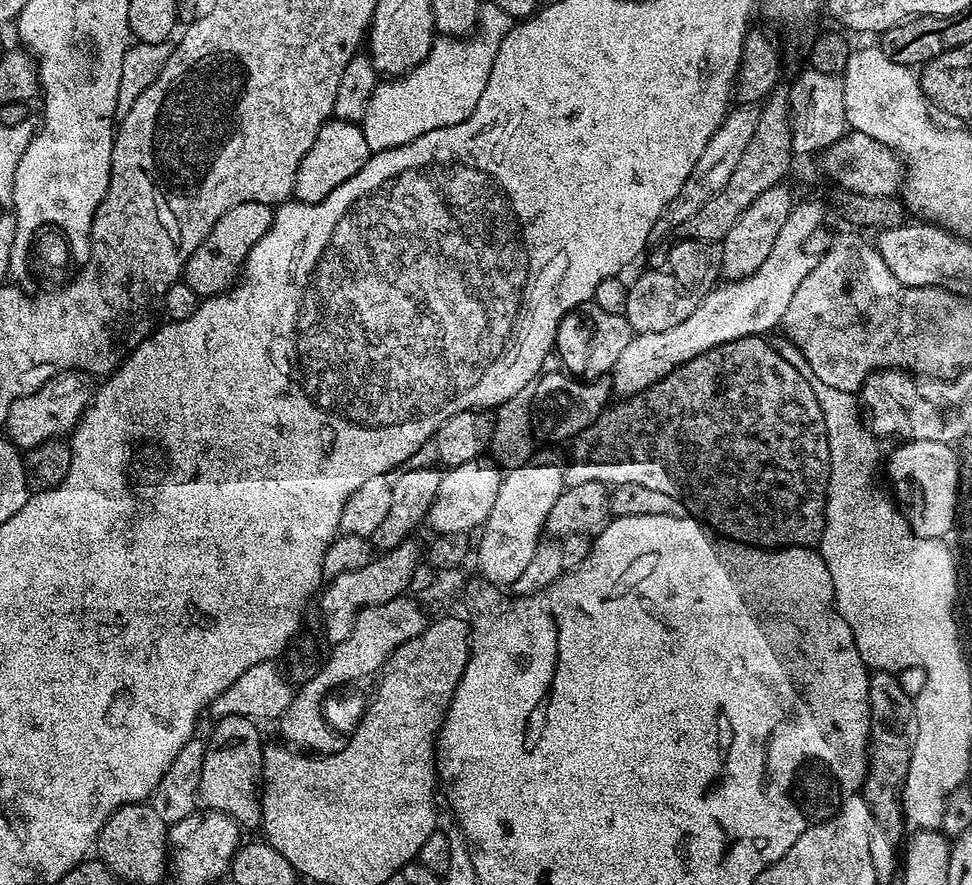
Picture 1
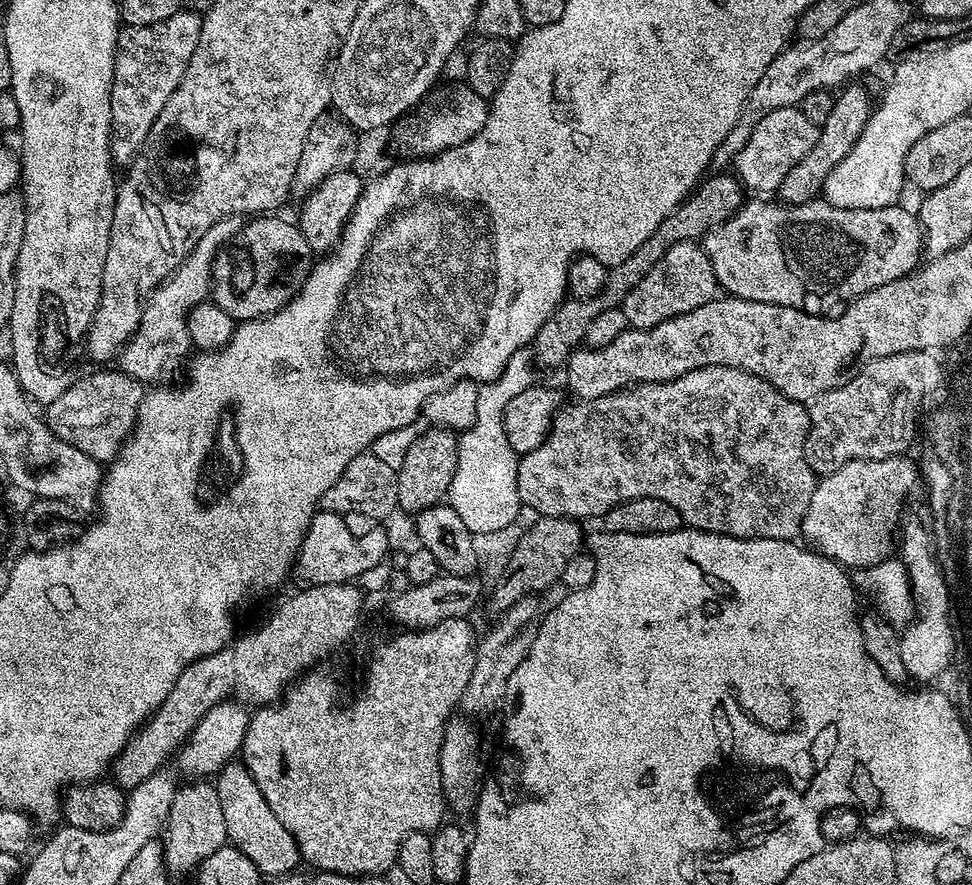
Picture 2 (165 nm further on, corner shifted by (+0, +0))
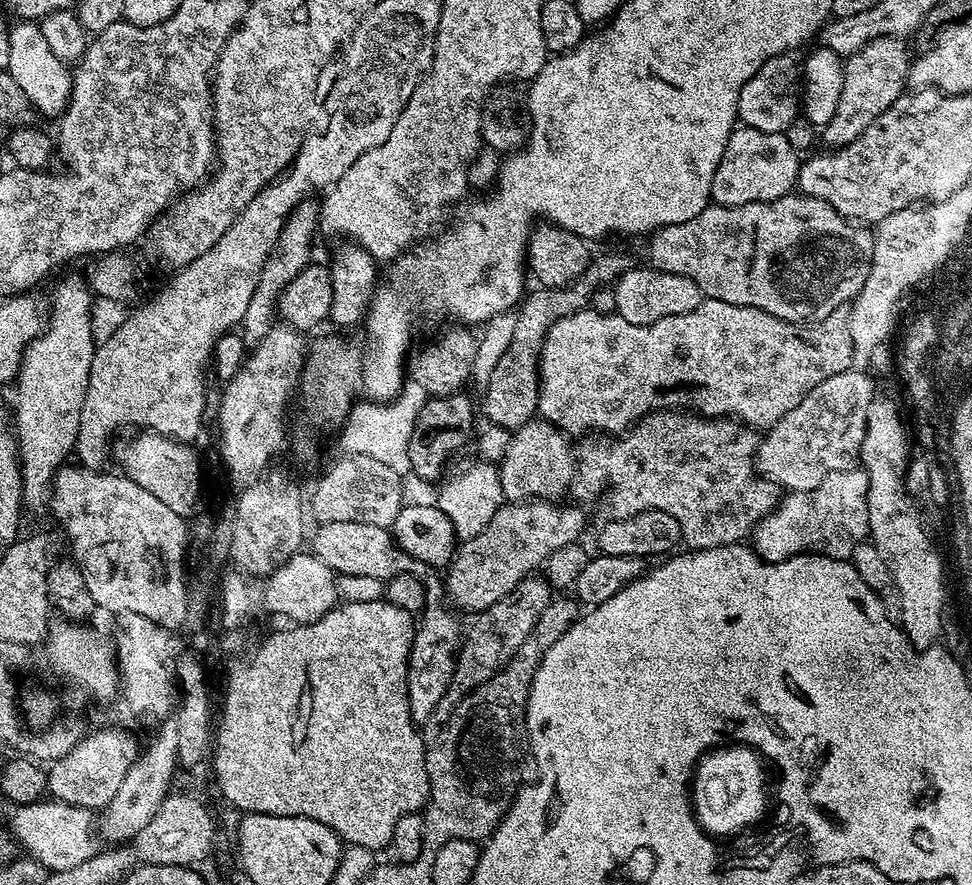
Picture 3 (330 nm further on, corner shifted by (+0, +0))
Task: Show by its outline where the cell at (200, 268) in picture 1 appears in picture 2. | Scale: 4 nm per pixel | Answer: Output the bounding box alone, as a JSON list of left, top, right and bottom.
[210,214,314,322]

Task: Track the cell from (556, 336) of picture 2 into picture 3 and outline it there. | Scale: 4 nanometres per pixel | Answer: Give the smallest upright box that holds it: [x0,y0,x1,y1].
[484,252,635,432]

